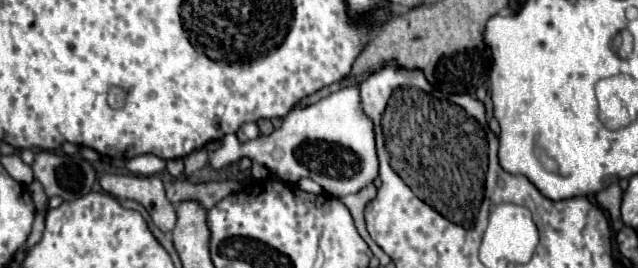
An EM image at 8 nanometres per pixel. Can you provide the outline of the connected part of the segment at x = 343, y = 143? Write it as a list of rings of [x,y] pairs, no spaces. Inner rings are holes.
[[[344,87],[306,109],[294,109],[282,121],[282,127],[272,135],[260,135],[254,141],[240,143],[236,135],[226,135],[220,145],[210,153],[210,165],[214,169],[238,163],[242,157],[250,157],[286,183],[296,183],[300,177],[310,177],[322,189],[334,197],[360,191],[364,185],[378,177],[378,157],[374,145],[374,127],[368,115],[360,107],[360,95],[356,87]]]

